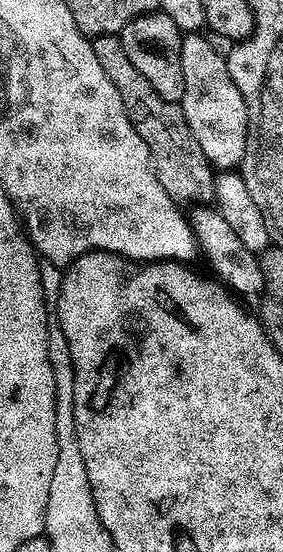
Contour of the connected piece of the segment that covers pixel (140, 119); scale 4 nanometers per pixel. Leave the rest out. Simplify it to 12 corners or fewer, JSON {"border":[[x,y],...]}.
{"border":[[120,34],[94,35],[103,73],[177,204],[209,205],[215,168],[180,103],[131,65]]}

